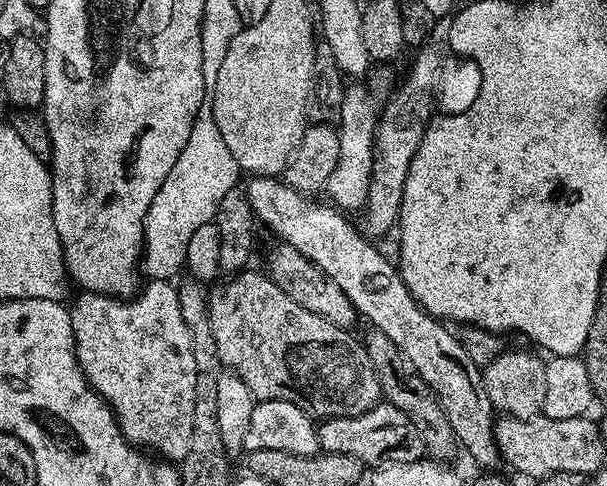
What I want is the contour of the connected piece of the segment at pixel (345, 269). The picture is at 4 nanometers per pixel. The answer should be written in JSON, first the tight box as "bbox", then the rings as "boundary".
{"bbox":[244,175,500,469],"boundary":[[[256,175],[249,180],[250,184],[245,184],[244,190],[250,199],[250,204],[254,210],[257,222],[266,227],[271,227],[279,235],[281,242],[288,247],[294,247],[304,257],[308,257],[310,263],[316,264],[320,270],[340,289],[344,289],[344,295],[352,301],[354,307],[358,310],[359,316],[363,320],[370,322],[369,326],[375,331],[384,333],[412,361],[412,366],[416,368],[416,373],[428,381],[432,393],[440,401],[448,421],[452,421],[454,438],[458,440],[461,450],[467,451],[476,462],[482,466],[482,469],[494,469],[497,463],[500,463],[498,446],[494,440],[494,425],[496,422],[496,412],[488,393],[484,389],[482,380],[483,368],[468,357],[468,352],[460,346],[460,341],[456,341],[453,330],[444,325],[443,320],[435,319],[433,315],[428,314],[422,306],[410,295],[408,285],[404,285],[402,273],[393,262],[390,263],[373,247],[371,240],[367,238],[361,230],[358,231],[349,223],[347,216],[339,211],[333,205],[324,207],[313,198],[304,196],[296,189],[292,189],[287,183],[282,182],[281,178],[268,175]]]}

